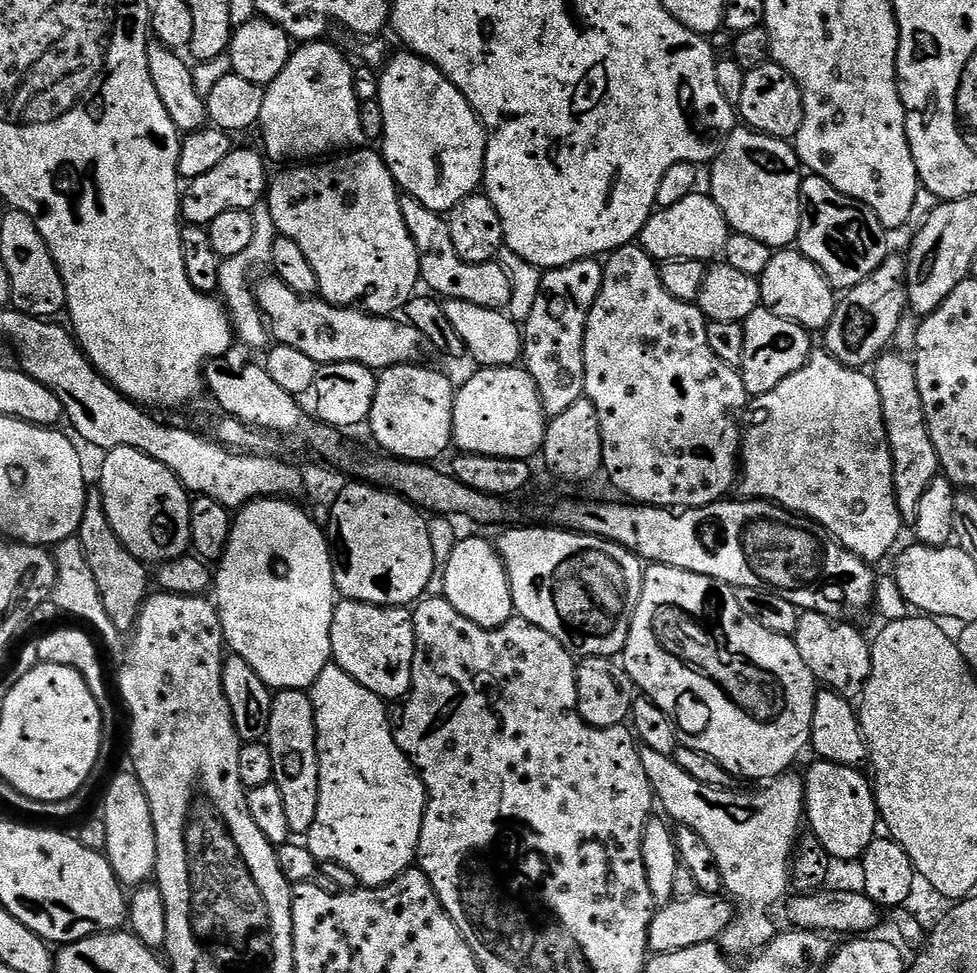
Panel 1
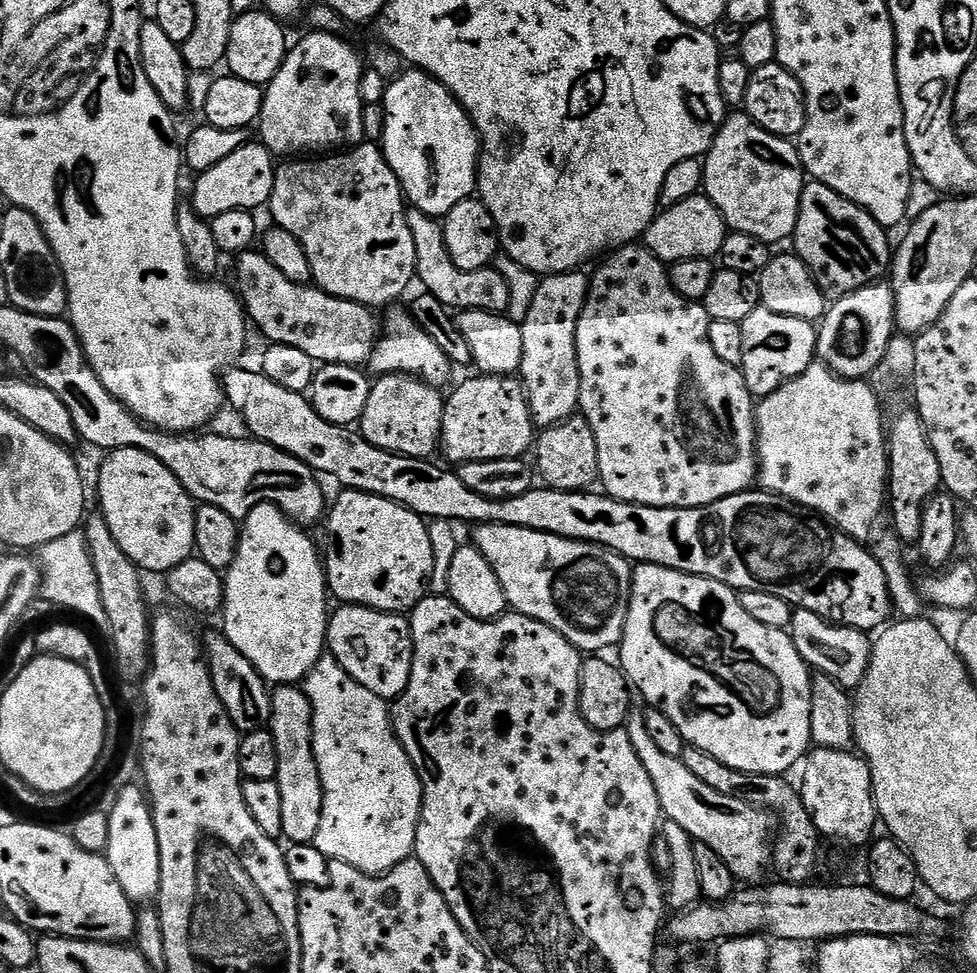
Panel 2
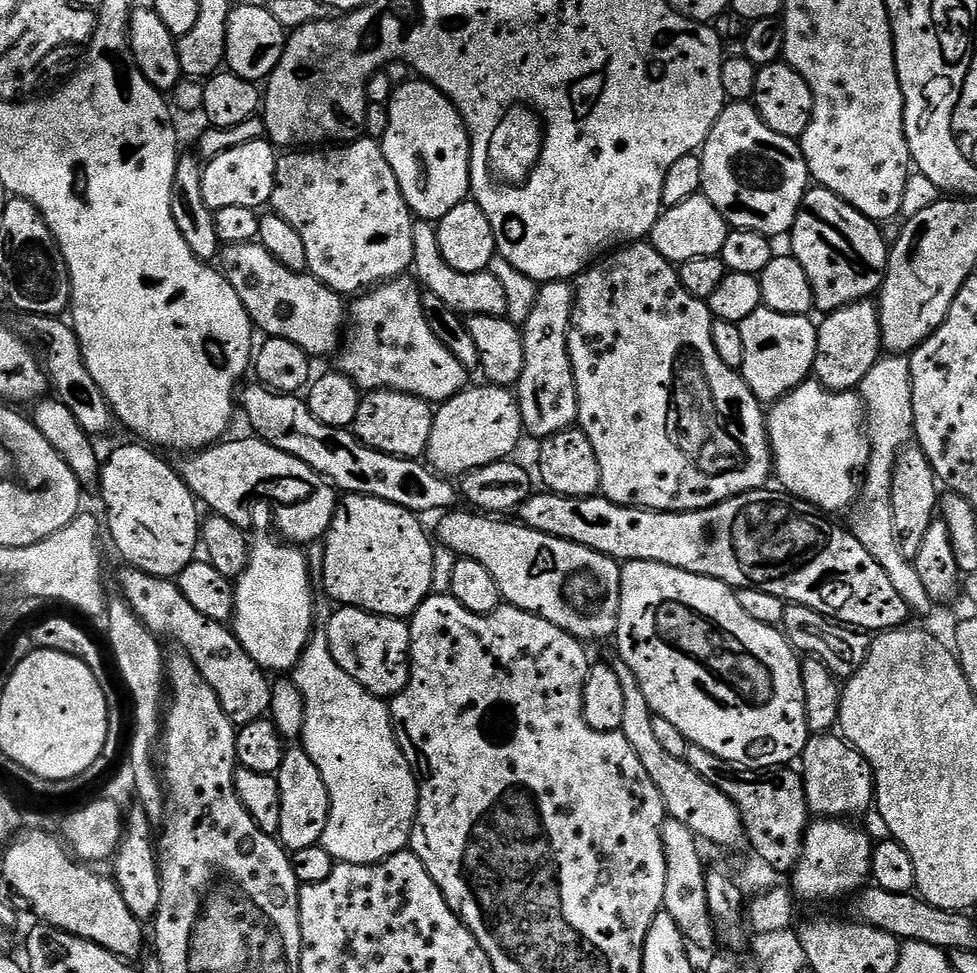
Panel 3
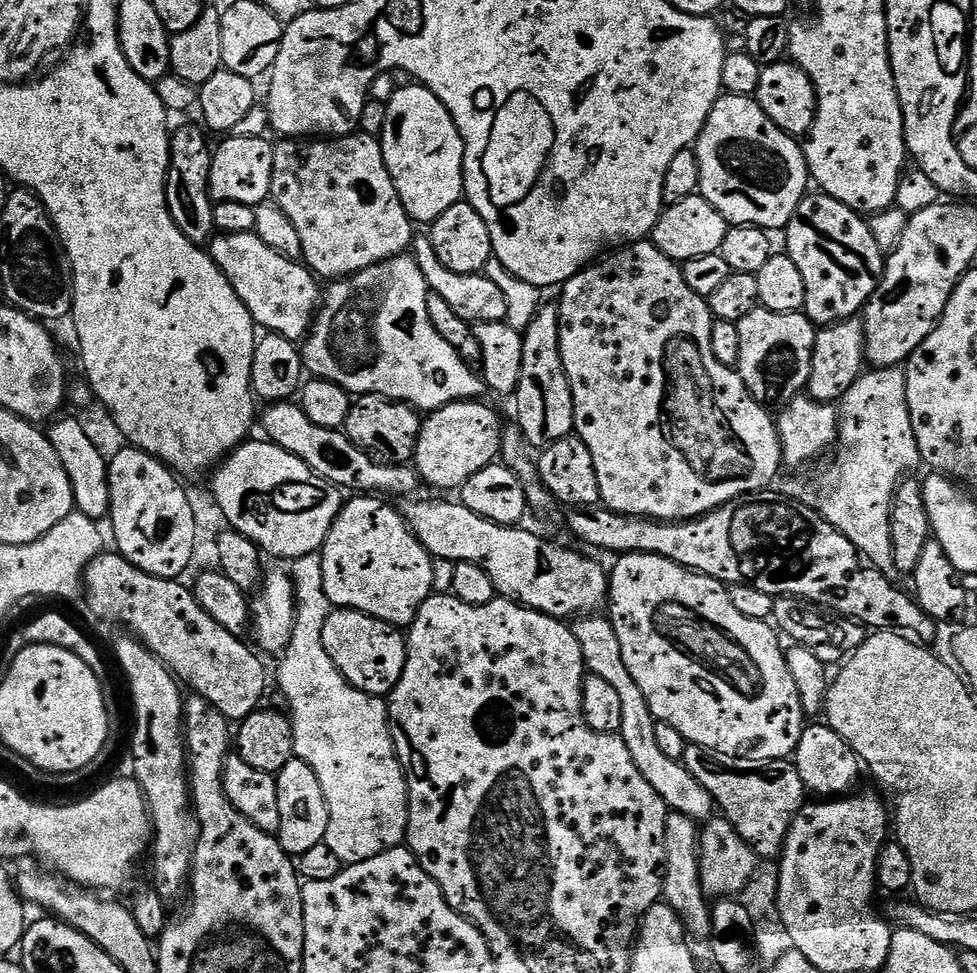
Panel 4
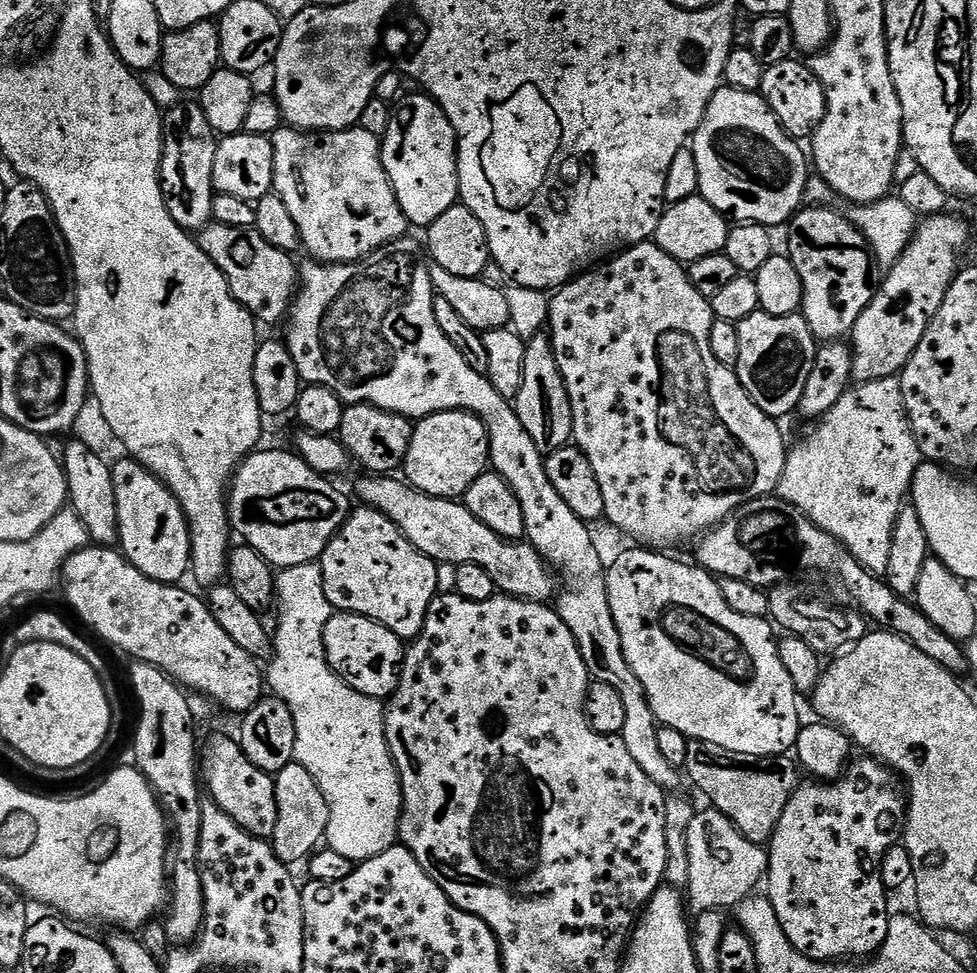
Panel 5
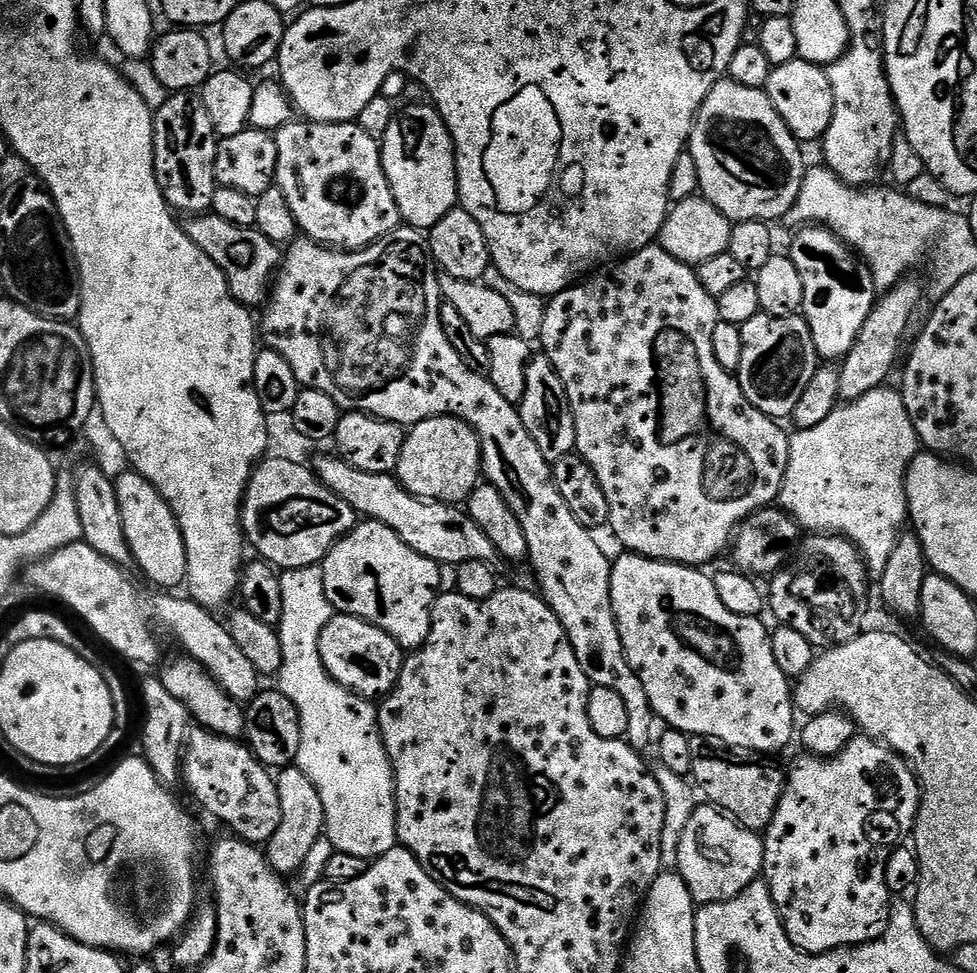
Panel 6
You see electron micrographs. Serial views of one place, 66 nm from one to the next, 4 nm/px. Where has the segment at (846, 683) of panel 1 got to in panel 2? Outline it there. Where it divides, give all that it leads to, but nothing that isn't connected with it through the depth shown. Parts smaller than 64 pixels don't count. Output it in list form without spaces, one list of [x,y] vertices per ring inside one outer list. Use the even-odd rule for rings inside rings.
[[[798,608],[793,611],[790,635],[798,654],[802,654],[804,663],[808,665],[809,669],[815,670],[819,675],[834,678],[834,682],[841,684],[845,690],[854,690],[858,687],[866,674],[868,663],[872,661],[873,641],[870,639],[869,633],[860,632],[857,628],[833,626],[829,621],[805,608]]]

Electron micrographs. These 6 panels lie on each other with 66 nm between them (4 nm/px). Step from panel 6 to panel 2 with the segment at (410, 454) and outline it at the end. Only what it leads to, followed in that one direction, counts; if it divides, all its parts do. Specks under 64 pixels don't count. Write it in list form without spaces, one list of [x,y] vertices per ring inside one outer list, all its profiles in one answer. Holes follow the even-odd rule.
[[[473,375],[473,380],[464,380],[451,393],[447,393],[442,414],[442,430],[439,447],[444,448],[444,456],[453,460],[456,466],[475,460],[501,460],[502,458],[521,459],[524,451],[534,444],[534,425],[528,396],[524,393],[521,381],[511,376]]]

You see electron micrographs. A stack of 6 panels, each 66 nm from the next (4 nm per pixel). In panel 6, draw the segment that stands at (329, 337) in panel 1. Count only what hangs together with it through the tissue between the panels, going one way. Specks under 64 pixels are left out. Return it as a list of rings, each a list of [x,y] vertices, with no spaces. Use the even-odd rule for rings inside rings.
[[[196,214],[189,220],[192,221],[183,225],[184,233],[218,270],[222,270],[232,297],[245,306],[263,305],[270,295],[270,281],[280,266],[281,249],[256,228],[234,226],[215,214]]]

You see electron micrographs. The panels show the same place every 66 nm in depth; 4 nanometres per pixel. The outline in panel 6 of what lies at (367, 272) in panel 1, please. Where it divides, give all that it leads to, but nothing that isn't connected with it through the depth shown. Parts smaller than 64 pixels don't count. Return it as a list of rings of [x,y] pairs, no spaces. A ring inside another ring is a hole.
[[[293,122],[274,135],[278,146],[274,184],[286,194],[297,229],[307,239],[333,250],[355,250],[401,227],[400,211],[382,166],[380,141],[370,138],[359,122]]]

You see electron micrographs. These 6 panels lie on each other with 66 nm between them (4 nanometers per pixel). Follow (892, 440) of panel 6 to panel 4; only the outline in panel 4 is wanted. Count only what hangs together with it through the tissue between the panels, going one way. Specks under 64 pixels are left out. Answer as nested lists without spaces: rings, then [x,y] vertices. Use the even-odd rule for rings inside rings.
[[[872,368],[846,390],[838,408],[840,431],[836,461],[813,480],[792,480],[787,495],[811,504],[830,526],[834,526],[856,547],[857,552],[883,576],[897,575],[892,553],[890,518],[896,487],[922,461],[910,410],[906,402],[904,368]]]

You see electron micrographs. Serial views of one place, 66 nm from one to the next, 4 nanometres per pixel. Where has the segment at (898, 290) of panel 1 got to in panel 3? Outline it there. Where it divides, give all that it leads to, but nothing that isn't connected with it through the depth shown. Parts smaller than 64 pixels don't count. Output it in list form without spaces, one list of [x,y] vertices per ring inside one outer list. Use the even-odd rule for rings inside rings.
[[[871,299],[847,304],[837,312],[827,313],[819,321],[816,334],[816,357],[812,363],[815,379],[832,392],[851,392],[859,389],[862,378],[870,374],[882,356],[880,343],[880,313]]]

